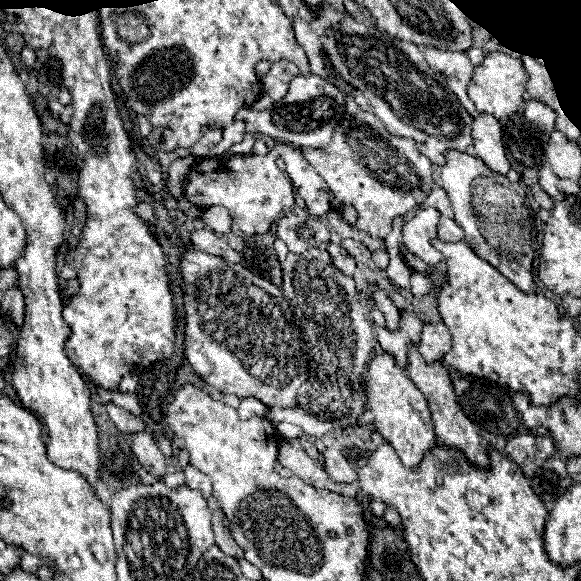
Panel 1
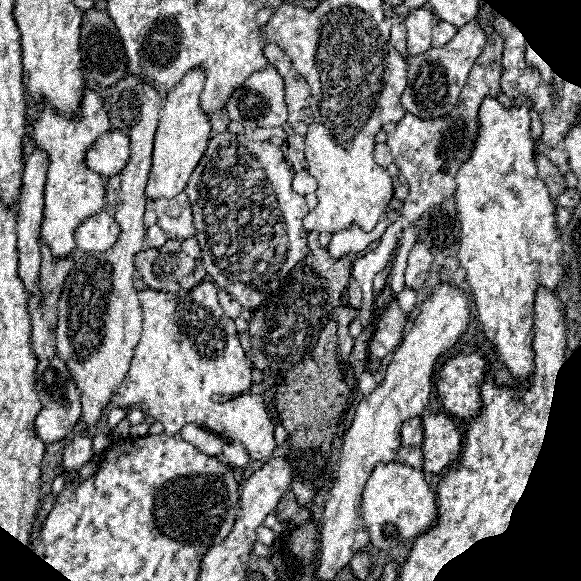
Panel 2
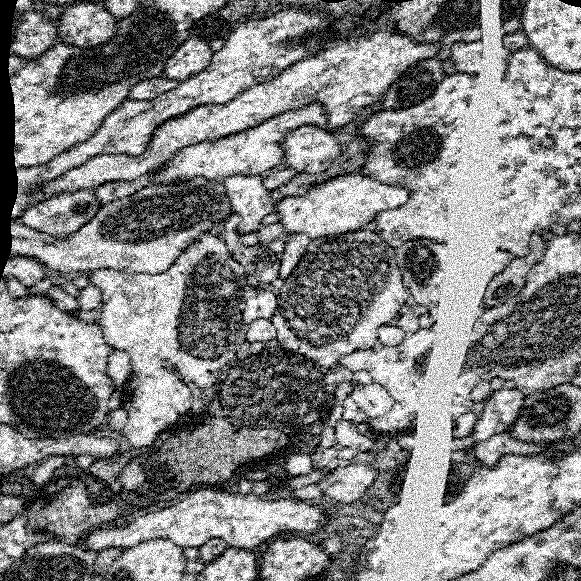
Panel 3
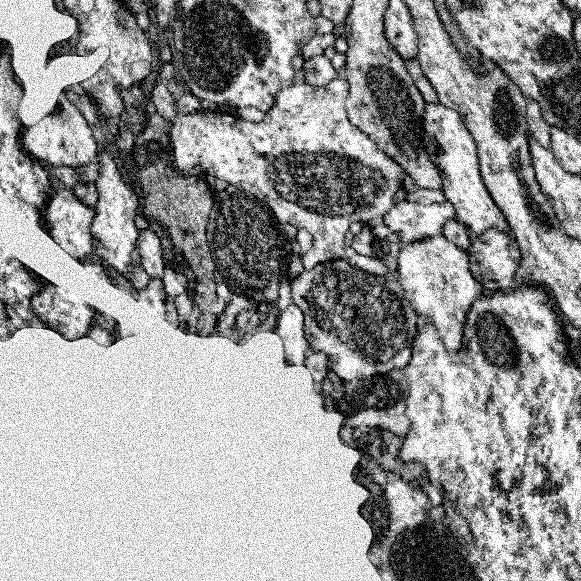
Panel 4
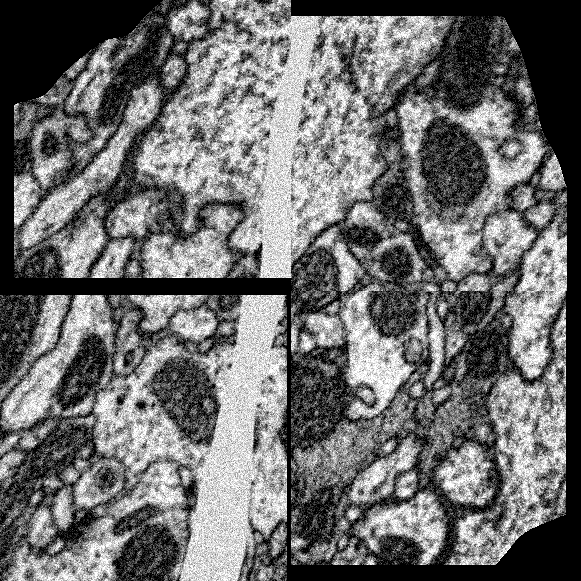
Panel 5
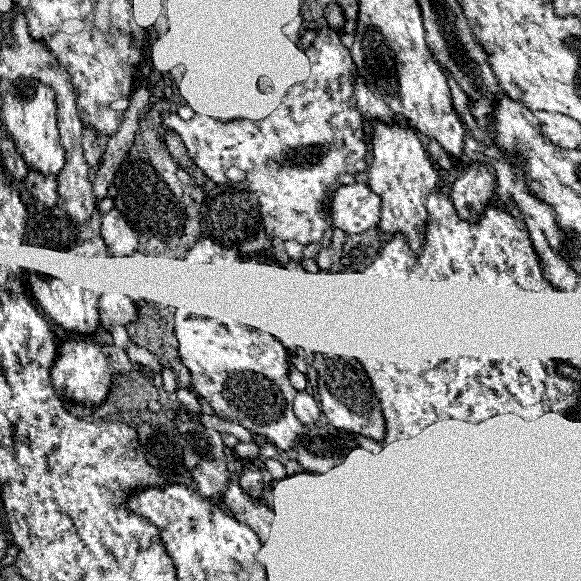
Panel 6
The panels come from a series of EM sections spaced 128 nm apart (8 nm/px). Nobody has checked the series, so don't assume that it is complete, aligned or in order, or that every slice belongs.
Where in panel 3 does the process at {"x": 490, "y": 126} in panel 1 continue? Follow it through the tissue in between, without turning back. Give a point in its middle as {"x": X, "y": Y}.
{"x": 193, "y": 56}

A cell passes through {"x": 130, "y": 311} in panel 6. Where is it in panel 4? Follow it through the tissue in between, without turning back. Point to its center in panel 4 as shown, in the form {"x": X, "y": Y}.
{"x": 114, "y": 231}

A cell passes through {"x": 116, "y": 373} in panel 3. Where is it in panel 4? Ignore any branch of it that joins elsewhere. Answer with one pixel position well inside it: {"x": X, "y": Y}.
{"x": 253, "y": 115}

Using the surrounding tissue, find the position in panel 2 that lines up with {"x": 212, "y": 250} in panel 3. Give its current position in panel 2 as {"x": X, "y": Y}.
{"x": 142, "y": 294}

